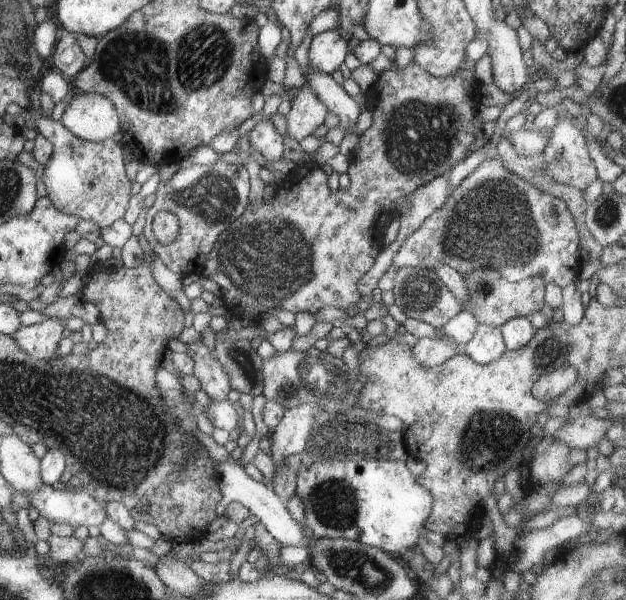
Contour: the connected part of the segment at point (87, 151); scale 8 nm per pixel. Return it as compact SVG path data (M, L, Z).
M31 106L25 114L31 112L37 123L37 133L43 135L54 148L53 156L41 181L47 188L47 196L56 209L73 214L81 220L96 222L100 228L112 225L124 217L131 200L131 185L126 173L126 162L122 145L112 138L103 142L89 142L78 139L70 133L60 121L42 117Z

